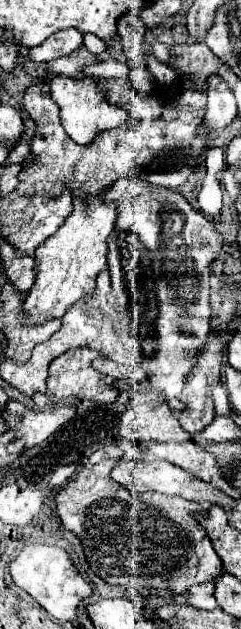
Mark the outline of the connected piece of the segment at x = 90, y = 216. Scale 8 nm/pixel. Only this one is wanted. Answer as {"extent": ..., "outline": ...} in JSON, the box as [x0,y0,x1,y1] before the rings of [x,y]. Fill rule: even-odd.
{"extent":[23,196,117,324],"outline":[[[89,196],[87,202],[83,202],[83,198],[73,198],[73,206],[75,208],[73,208],[71,216],[67,216],[63,226],[35,250],[35,260],[39,262],[39,272],[37,272],[35,284],[29,290],[29,296],[23,306],[23,310],[27,314],[25,324],[43,324],[49,318],[63,316],[71,304],[75,304],[77,300],[81,300],[83,296],[87,296],[95,290],[97,274],[101,270],[107,270],[107,238],[115,228],[117,206],[111,202],[103,202],[101,196]]]}

